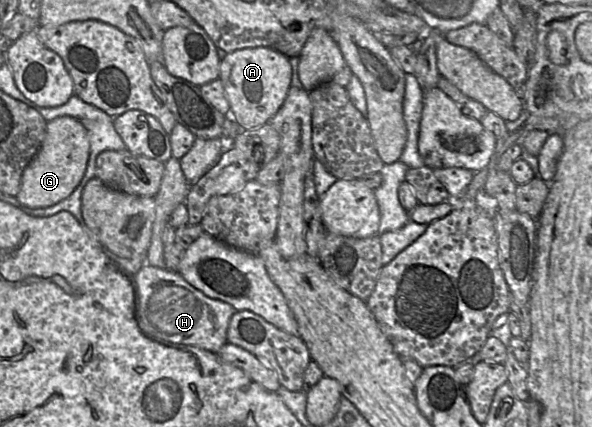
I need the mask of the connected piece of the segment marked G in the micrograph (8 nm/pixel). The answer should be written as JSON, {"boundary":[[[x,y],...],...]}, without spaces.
{"boundary":[[[61,116],[49,121],[38,152],[22,174],[16,199],[26,207],[43,208],[67,198],[84,176],[89,151],[88,132],[78,120]]]}

